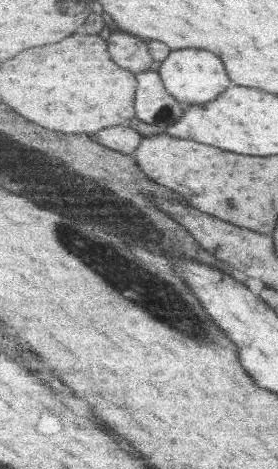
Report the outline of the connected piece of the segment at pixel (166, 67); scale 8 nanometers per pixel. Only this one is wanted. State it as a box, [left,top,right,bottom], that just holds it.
[159,48,235,106]

